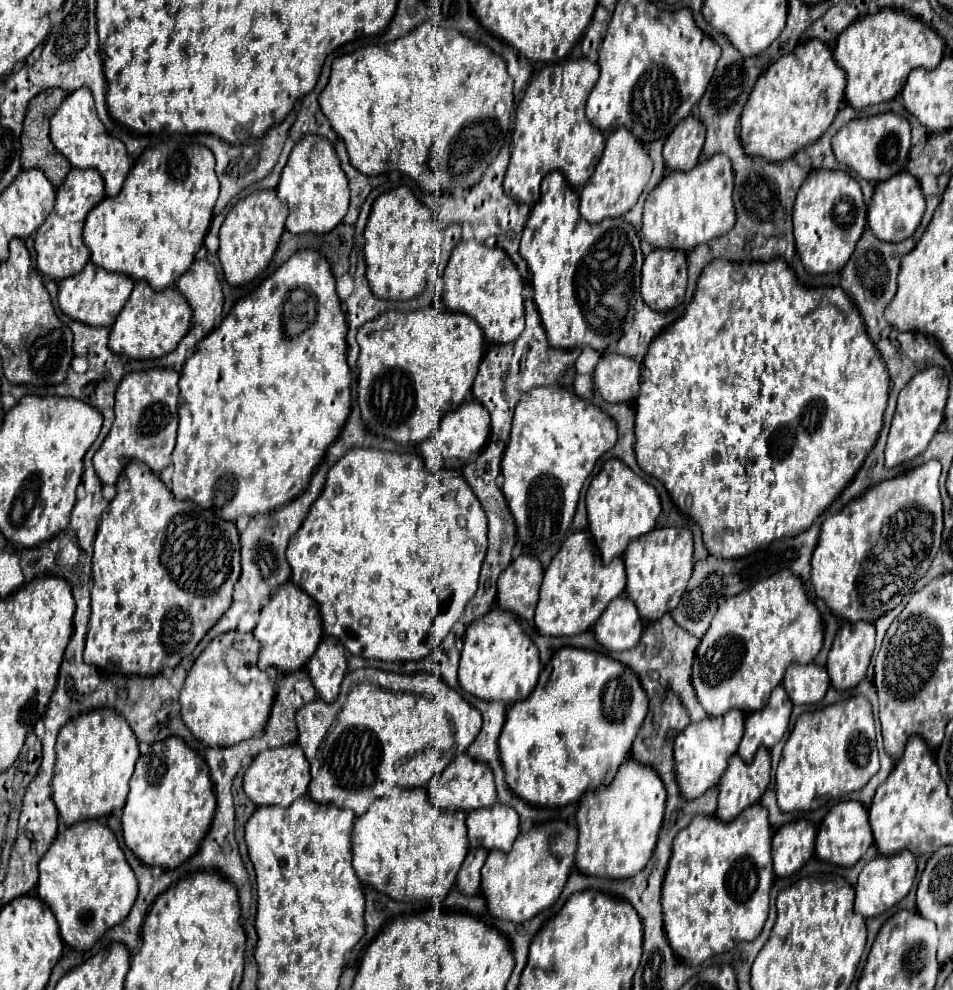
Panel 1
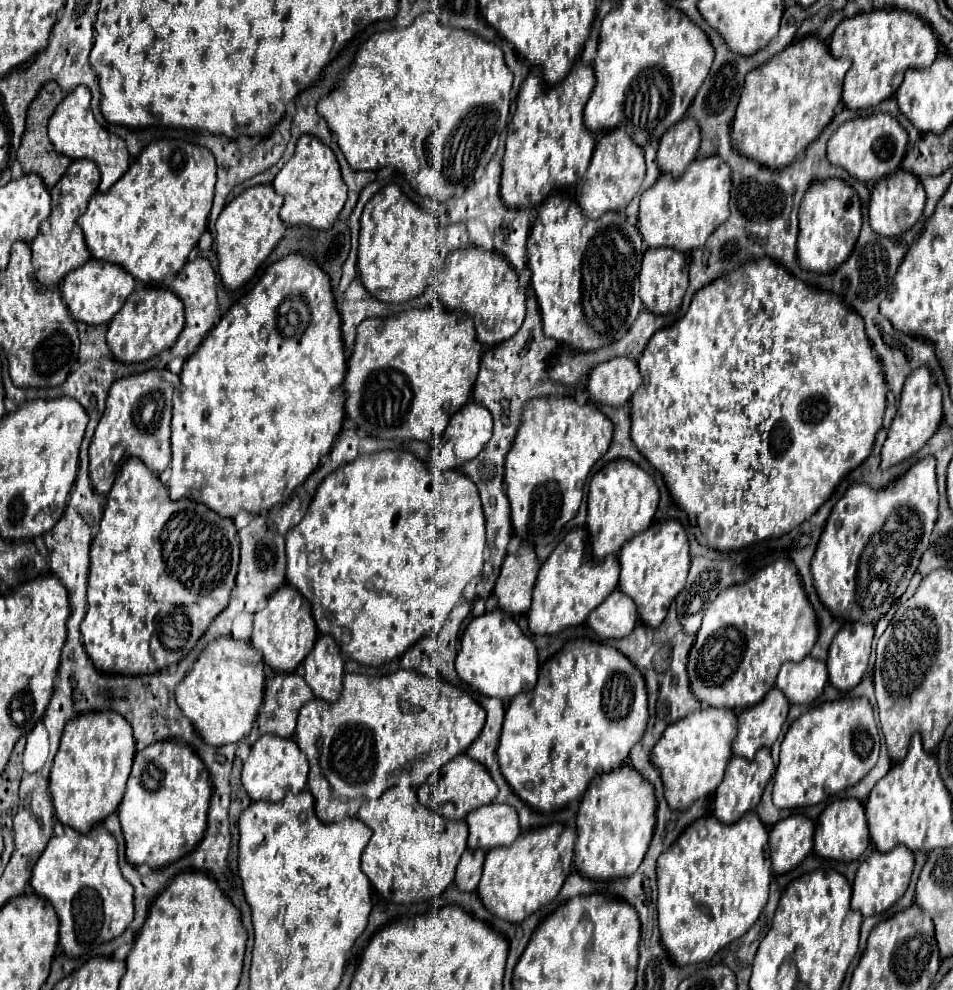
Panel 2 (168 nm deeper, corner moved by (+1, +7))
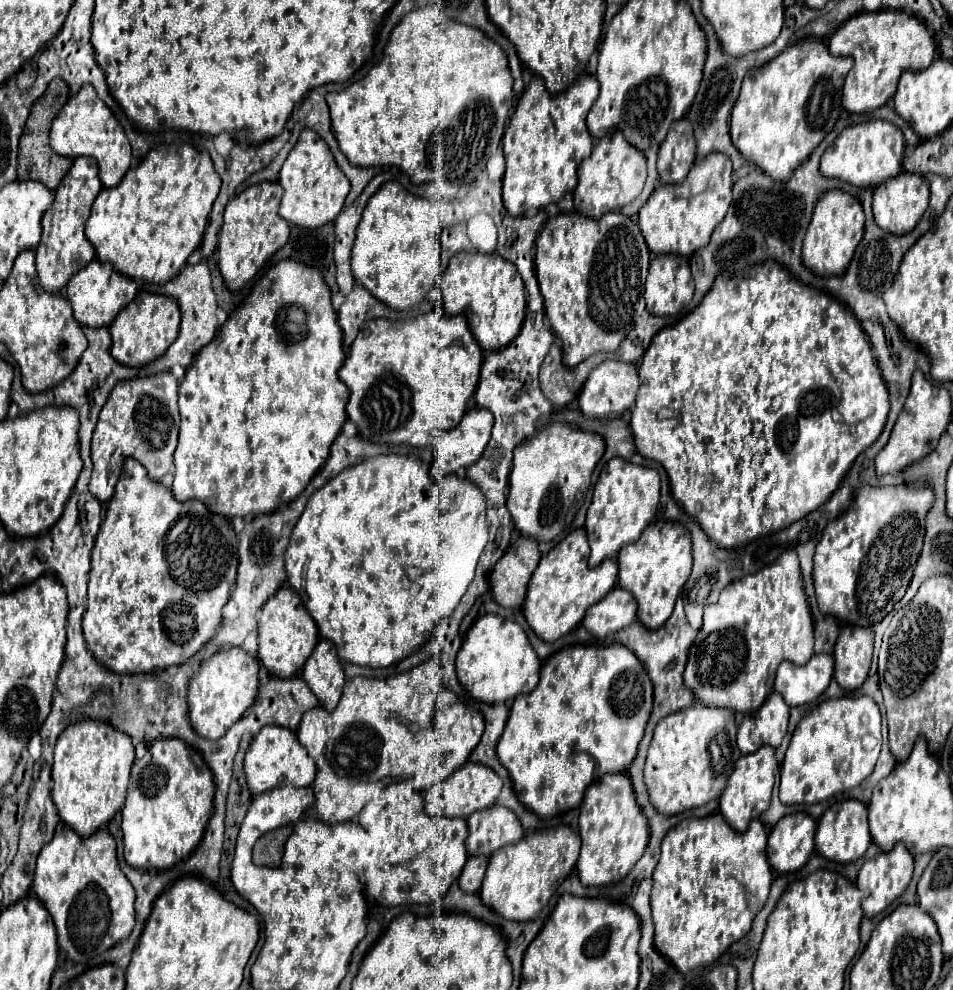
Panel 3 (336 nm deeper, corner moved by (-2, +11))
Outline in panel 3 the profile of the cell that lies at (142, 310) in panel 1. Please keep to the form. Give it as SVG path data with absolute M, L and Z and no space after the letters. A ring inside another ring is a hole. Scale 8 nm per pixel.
M141 292L135 296L127 308L123 308L115 322L109 326L113 344L111 344L111 354L119 364L125 366L145 366L159 356L167 352L167 348L175 342L179 336L179 322L181 322L181 312L177 308L177 302L171 296L161 296L161 294L149 294Z

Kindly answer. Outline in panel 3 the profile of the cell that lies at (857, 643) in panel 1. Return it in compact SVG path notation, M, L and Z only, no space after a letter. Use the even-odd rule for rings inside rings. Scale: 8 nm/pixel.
M845 626L835 644L835 680L843 690L857 690L871 666L873 632L869 628Z

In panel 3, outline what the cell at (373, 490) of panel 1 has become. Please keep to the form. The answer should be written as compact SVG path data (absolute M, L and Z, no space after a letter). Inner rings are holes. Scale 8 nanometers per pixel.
M385 454L385 456L367 458L361 464L345 468L335 478L331 478L323 488L319 488L319 490L315 490L315 494L311 494L309 504L305 506L301 518L297 520L297 524L293 528L289 548L285 552L285 570L287 570L287 580L289 580L291 588L299 592L305 608L311 612L311 616L319 628L319 636L327 638L335 644L337 656L343 662L369 666L369 668L387 668L395 662L405 660L407 656L411 656L425 644L425 640L433 634L433 628L439 622L439 608L445 608L445 606L455 608L459 604L459 600L463 598L463 594L467 592L467 588L473 580L475 566L487 544L487 538L489 538L489 532L487 532L485 500L483 500L483 492L479 492L479 486L475 486L469 478L459 476L459 474L451 474L439 482L433 482L429 478L429 466L423 460L413 458L413 456ZM407 568L425 568L425 572L411 580L407 574Z

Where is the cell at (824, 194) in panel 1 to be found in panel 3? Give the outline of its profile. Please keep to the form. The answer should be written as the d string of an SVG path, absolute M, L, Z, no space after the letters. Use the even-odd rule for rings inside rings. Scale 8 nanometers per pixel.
M843 190L825 192L813 210L813 218L803 240L803 256L801 256L803 264L817 276L843 274L855 254L857 244L863 238L863 224L865 224L863 208L857 198L853 198Z

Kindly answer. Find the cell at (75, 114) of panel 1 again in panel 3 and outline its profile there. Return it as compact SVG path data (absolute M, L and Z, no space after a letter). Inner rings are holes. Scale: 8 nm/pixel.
M83 86L83 90L69 98L69 102L61 108L57 118L53 120L49 144L55 154L63 154L67 158L93 156L99 164L101 182L107 188L117 186L131 166L131 146L121 124L117 122L113 112L103 104L103 100L99 100L95 88L91 86Z

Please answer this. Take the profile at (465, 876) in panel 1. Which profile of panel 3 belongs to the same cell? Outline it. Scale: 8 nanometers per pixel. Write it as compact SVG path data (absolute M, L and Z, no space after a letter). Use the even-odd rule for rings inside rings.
M471 856L459 876L459 888L467 894L479 892L485 870L487 870L487 858L485 856Z

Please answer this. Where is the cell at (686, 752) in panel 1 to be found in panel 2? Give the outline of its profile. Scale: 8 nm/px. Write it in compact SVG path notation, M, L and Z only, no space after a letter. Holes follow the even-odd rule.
M702 708L688 714L666 728L652 750L652 764L660 770L664 796L670 808L686 810L692 802L712 794L724 778L726 764L732 756L732 740L736 738L736 714L728 708Z

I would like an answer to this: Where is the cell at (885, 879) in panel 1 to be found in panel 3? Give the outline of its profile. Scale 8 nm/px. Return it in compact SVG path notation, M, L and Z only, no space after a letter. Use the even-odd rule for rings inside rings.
M897 844L891 852L879 852L877 856L869 858L863 868L859 870L859 878L857 878L857 888L865 894L863 898L863 912L867 918L877 916L885 906L889 906L895 898L899 898L907 884L911 882L911 874L913 874L913 856L907 852L907 848L903 848L903 844Z

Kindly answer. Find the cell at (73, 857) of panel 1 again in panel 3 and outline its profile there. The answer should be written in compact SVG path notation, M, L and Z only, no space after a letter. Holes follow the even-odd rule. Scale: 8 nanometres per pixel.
M71 828L59 830L53 836L53 840L41 848L41 852L37 856L33 890L55 920L59 948L73 962L87 962L87 960L95 958L97 954L101 954L101 952L113 948L115 944L119 944L121 940L125 940L133 930L135 890L131 888L131 884L127 884L127 878L123 876L123 872L119 868L115 840L107 830L97 830L89 838L79 836Z

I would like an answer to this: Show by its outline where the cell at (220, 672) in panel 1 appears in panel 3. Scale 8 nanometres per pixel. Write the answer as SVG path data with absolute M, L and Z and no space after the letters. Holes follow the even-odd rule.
M241 648L219 650L207 658L189 680L189 720L195 732L207 740L219 740L253 704L259 688L259 664Z

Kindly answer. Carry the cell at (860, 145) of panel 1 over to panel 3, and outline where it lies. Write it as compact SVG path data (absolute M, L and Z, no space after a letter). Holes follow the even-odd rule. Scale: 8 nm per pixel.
M885 120L855 124L845 128L837 136L837 140L825 150L821 158L821 172L827 178L837 178L857 188L877 186L883 180L889 180L901 172L903 150L905 150L905 138L895 124Z

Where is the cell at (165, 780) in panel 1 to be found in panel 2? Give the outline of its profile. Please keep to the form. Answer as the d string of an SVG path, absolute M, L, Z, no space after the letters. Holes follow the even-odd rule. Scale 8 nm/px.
M162 740L136 752L134 766L132 766L128 786L126 786L126 794L118 808L122 832L126 838L128 860L134 866L148 864L150 868L162 868L162 866L176 862L184 854L192 852L206 832L210 798L212 798L212 788L208 782L206 766L190 748L184 748L172 740Z

